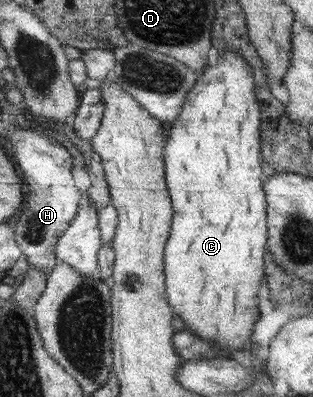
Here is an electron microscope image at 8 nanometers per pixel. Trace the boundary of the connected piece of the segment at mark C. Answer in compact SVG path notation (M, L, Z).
M229 48L219 54L215 66L206 68L200 74L199 83L189 93L186 105L183 106L182 114L173 122L170 128L170 135L167 140L164 154L166 163L166 182L170 191L171 201L174 204L174 218L170 227L170 238L168 239L166 250L164 251L164 263L166 264L166 288L167 299L175 312L175 316L180 317L186 324L185 329L191 333L202 337L204 340L212 341L220 350L220 353L231 357L231 353L245 349L250 345L254 337L254 329L258 320L262 317L261 281L265 277L265 258L263 249L268 252L265 245L269 242L268 227L268 201L265 195L264 176L261 173L262 153L261 153L261 106L257 99L257 74L241 56L241 52Z

